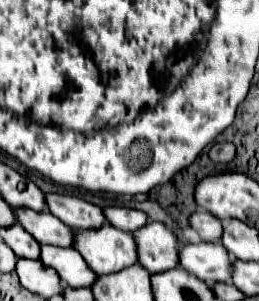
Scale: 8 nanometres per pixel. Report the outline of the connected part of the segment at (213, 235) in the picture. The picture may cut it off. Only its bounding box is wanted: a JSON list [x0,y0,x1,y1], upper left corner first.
[189,209,223,243]

